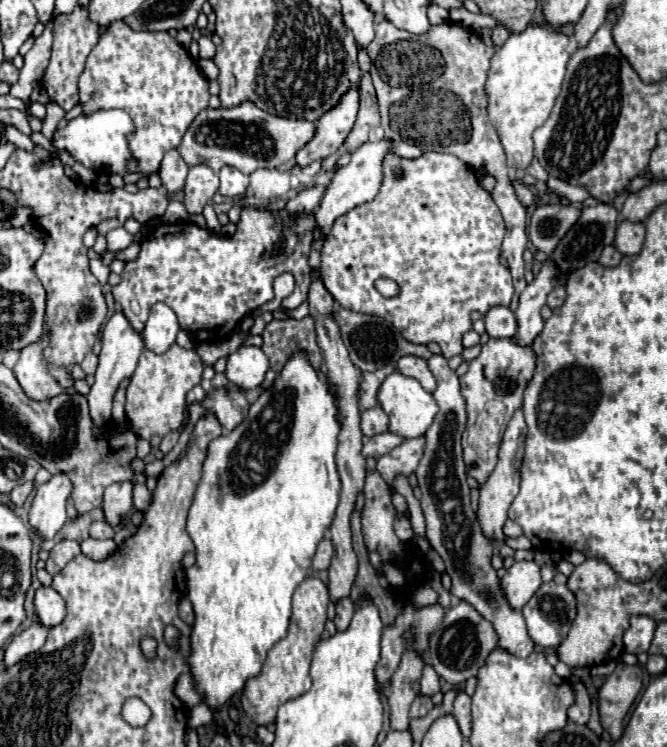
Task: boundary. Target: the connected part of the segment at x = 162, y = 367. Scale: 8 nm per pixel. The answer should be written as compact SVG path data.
M172 345L172 349L162 355L156 355L152 351L142 353L126 389L126 417L136 429L136 435L140 439L146 439L152 449L158 449L162 437L182 425L186 393L202 381L202 369L204 367L196 351L188 351L178 345Z

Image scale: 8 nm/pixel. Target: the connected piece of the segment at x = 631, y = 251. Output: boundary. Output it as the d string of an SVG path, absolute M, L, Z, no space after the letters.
M622 221L616 229L616 239L614 239L614 247L620 249L620 253L624 255L636 255L642 249L644 243L644 223L632 223L632 221Z

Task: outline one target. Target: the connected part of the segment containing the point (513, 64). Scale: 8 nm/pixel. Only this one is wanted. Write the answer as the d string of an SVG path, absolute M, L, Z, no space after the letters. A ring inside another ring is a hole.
M528 23L522 33L512 33L490 61L486 95L490 101L488 115L498 131L506 151L508 167L526 169L534 157L532 133L548 119L552 105L564 81L570 39L546 25Z

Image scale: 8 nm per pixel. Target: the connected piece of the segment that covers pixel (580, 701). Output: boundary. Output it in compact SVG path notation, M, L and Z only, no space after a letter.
M572 683L574 691L576 691L576 705L570 707L568 711L568 717L572 723L576 725L586 725L588 719L590 719L590 709L592 709L592 701L590 701L590 695L584 687L584 683Z

